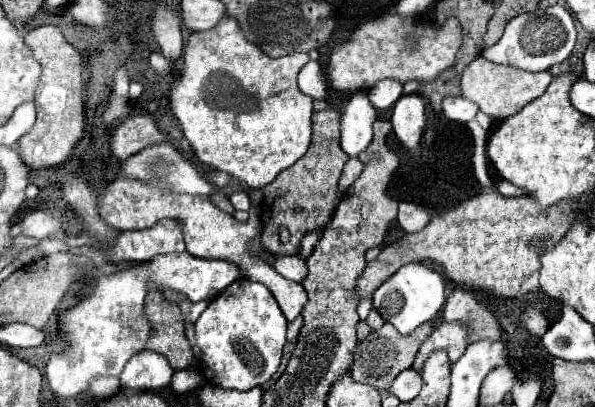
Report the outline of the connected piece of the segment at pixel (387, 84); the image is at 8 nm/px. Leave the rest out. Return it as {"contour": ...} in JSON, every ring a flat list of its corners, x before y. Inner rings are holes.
{"contour":[[386,79,386,81,378,83,378,85,368,93,372,105,374,105,378,111,384,111,384,109,392,107,400,95,402,95,402,83,392,81,392,79]]}

